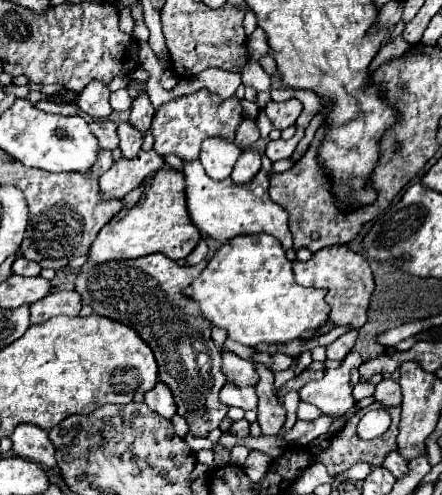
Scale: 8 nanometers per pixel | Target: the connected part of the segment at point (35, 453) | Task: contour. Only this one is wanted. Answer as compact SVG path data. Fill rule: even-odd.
M23 423L19 425L11 437L13 441L13 453L25 459L31 459L43 467L55 469L55 449L47 437L47 431L43 431L41 427L35 427L31 423Z

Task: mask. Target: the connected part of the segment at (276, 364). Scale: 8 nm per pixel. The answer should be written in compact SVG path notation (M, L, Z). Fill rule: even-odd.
M277 351L277 353L273 353L271 355L271 359L273 359L273 371L283 371L283 369L289 369L289 365L293 363L293 357L291 355L287 355L287 353L281 353L281 351Z

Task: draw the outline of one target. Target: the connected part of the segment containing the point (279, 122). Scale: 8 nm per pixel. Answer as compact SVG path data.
M289 99L289 101L283 101L283 103L269 101L267 107L265 107L265 113L271 119L273 127L283 131L283 129L287 129L289 125L293 125L297 121L301 109L303 109L303 105L301 105L299 99Z

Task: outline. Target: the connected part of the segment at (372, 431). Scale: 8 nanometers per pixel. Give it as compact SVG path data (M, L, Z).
M384 409L372 410L360 419L357 434L363 440L372 440L383 435L390 424L391 418L387 411Z

